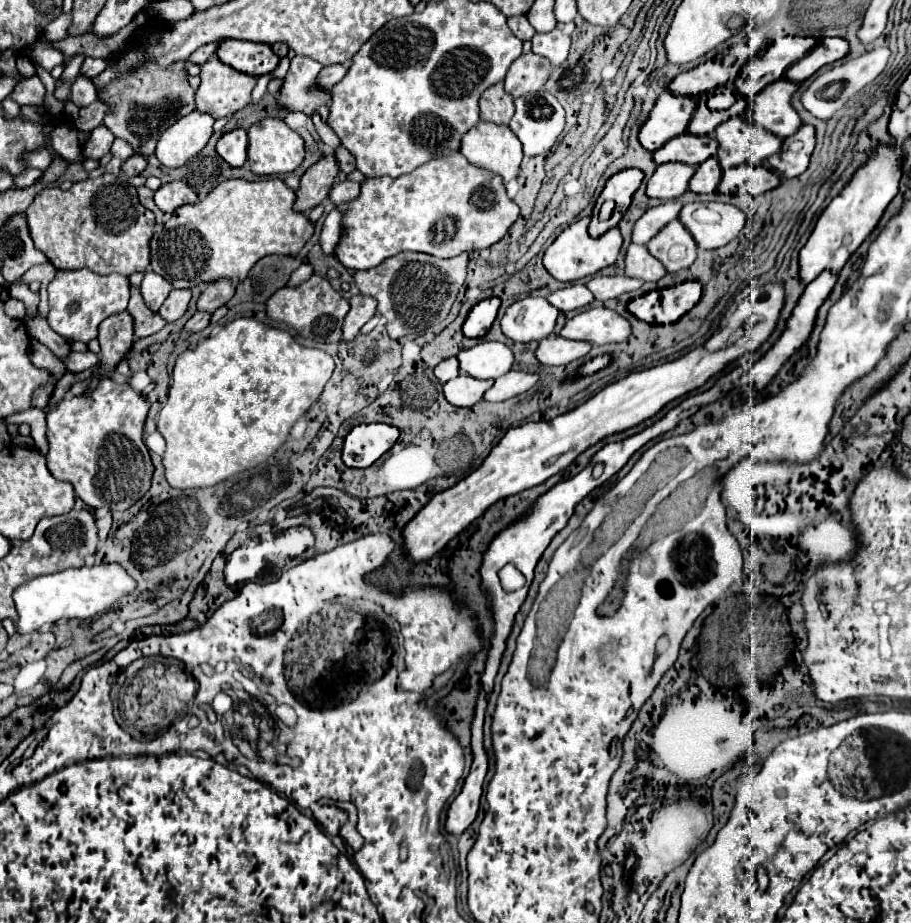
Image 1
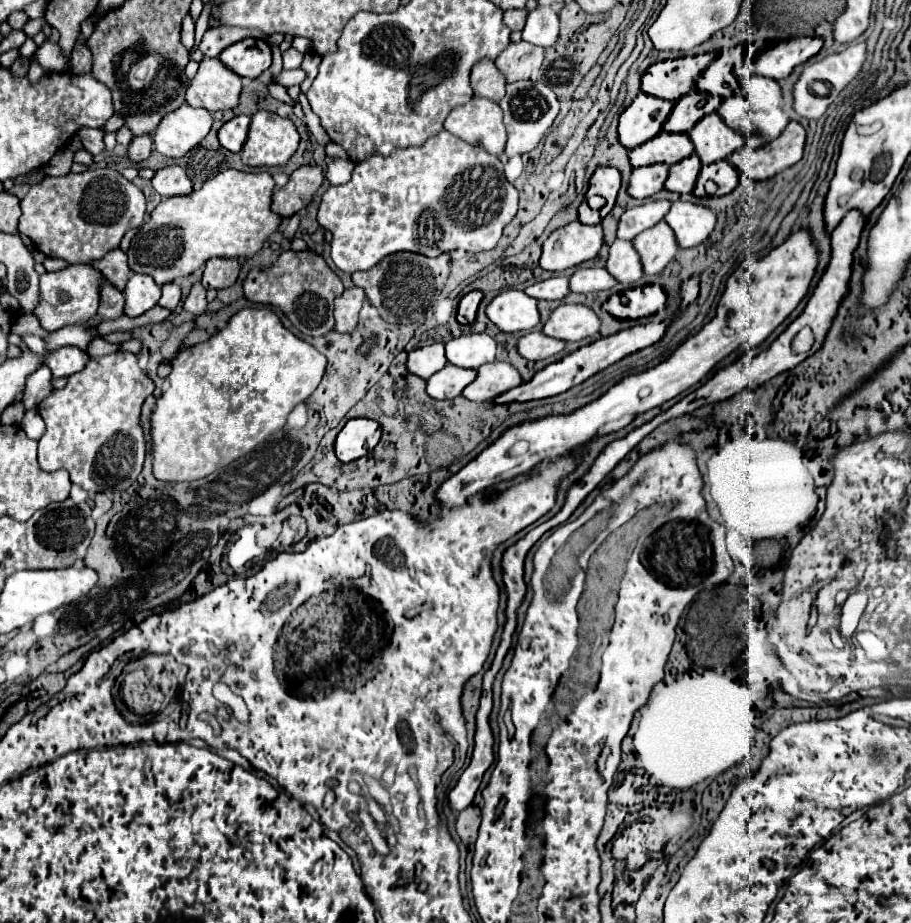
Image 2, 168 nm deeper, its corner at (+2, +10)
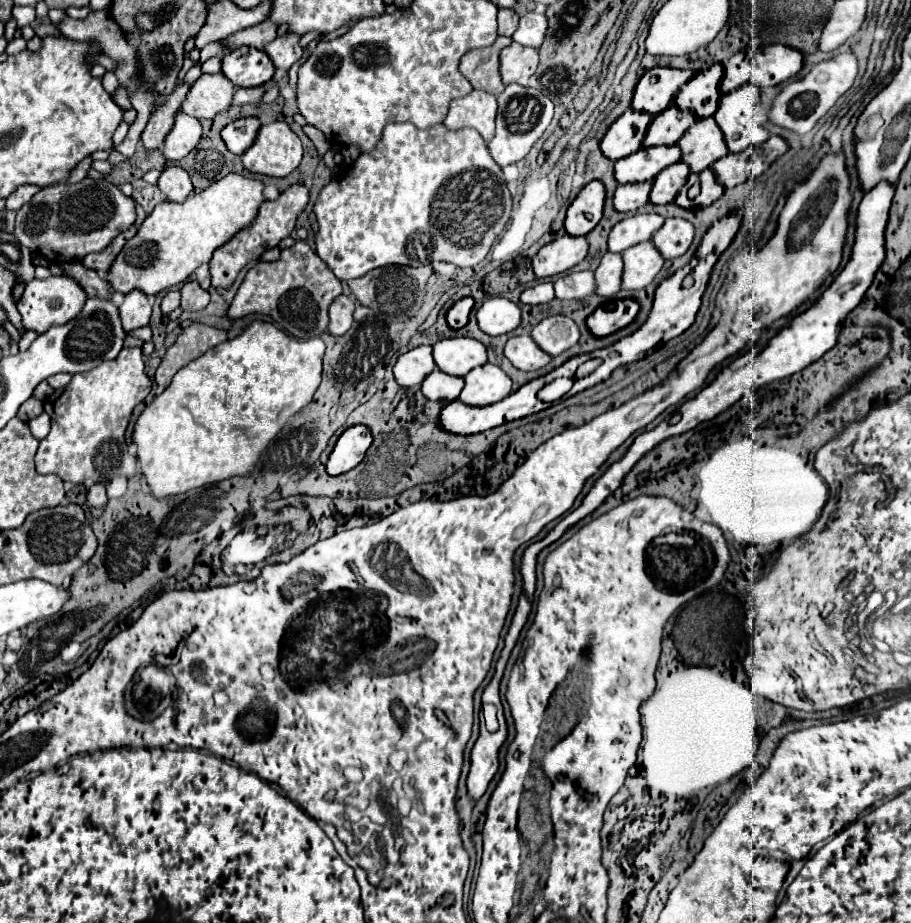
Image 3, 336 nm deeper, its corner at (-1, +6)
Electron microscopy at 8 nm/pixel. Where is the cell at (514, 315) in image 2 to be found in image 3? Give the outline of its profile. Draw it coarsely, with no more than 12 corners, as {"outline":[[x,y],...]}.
{"outline":[[492,297],[478,309],[486,335],[504,335],[522,323],[518,303]]}

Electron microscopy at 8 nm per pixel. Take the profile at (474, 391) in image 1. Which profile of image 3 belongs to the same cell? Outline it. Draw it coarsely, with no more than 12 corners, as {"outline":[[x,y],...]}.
{"outline":[[434,369],[422,381],[430,401],[452,403],[464,387],[462,377]]}

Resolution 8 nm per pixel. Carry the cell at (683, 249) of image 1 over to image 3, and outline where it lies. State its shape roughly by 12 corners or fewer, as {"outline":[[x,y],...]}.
{"outline":[[654,241],[622,253],[622,289],[648,287],[664,267]]}

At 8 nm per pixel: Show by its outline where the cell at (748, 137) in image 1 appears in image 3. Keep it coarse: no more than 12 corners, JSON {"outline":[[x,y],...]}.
{"outline":[[714,117],[698,119],[678,141],[690,171],[728,155]]}

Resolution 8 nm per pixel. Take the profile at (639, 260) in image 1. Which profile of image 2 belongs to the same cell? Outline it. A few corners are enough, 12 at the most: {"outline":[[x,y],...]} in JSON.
{"outline":[[617,239],[609,247],[605,269],[617,283],[643,277],[631,241]]}

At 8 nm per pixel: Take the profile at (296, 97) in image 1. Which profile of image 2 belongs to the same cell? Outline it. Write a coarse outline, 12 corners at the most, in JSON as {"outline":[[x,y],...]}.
{"outline":[[289,47],[283,53],[283,69],[295,69],[303,61],[303,53]]}

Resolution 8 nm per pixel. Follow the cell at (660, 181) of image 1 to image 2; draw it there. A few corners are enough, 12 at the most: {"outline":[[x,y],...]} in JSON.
{"outline":[[669,165],[635,169],[627,193],[647,199],[663,189]]}

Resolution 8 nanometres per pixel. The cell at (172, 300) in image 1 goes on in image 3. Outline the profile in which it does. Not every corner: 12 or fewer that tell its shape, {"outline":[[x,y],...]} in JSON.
{"outline":[[170,289],[162,299],[168,315],[180,307],[180,291]]}

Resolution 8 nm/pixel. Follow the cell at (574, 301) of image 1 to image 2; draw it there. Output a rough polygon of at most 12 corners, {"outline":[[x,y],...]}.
{"outline":[[551,277],[527,287],[535,299],[563,299],[567,277]]}

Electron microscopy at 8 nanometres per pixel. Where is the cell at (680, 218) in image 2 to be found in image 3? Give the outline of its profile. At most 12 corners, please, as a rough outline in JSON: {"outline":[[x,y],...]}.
{"outline":[[668,217],[652,241],[674,259],[688,251],[696,229],[690,221]]}

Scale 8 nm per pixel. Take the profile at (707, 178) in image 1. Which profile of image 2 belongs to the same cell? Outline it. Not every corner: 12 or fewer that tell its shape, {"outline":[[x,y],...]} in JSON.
{"outline":[[685,157],[669,169],[663,187],[675,193],[691,193],[701,161]]}

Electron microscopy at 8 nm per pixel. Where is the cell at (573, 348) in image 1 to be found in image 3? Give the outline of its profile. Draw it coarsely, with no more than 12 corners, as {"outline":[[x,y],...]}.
{"outline":[[530,335],[510,337],[504,355],[522,371],[552,361]]}

